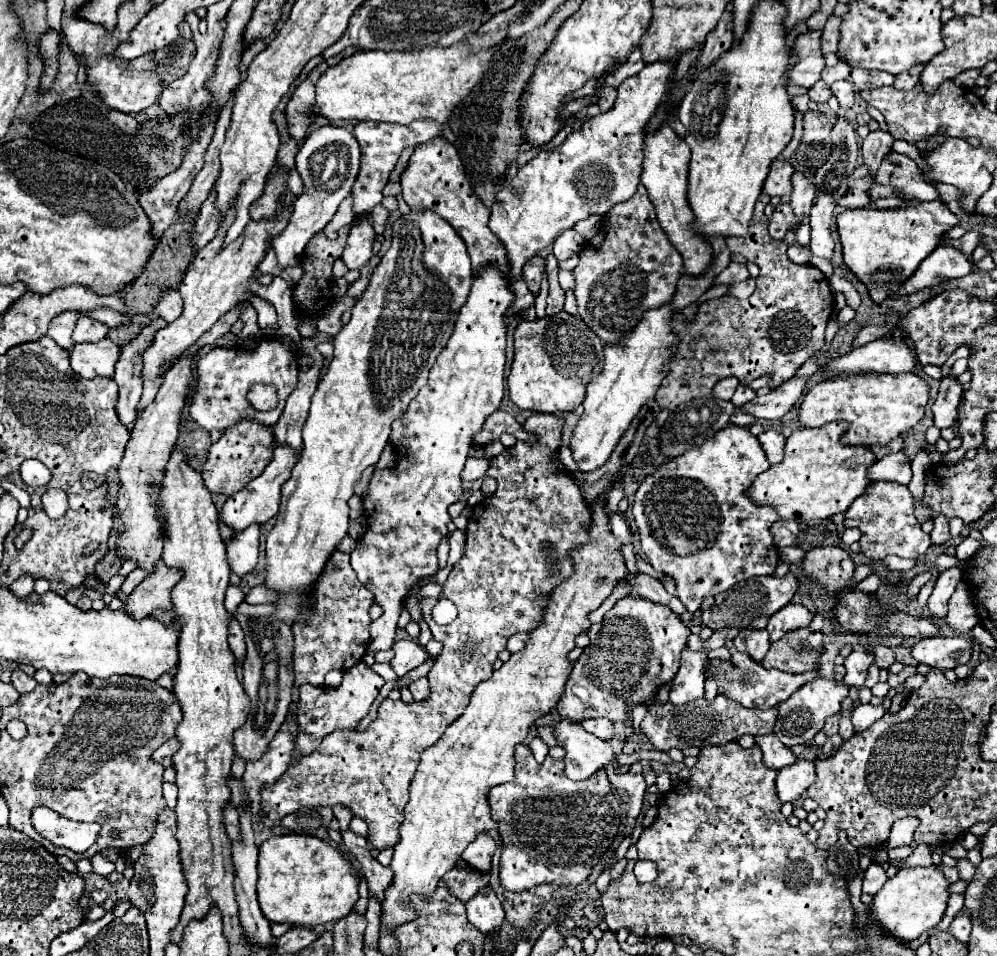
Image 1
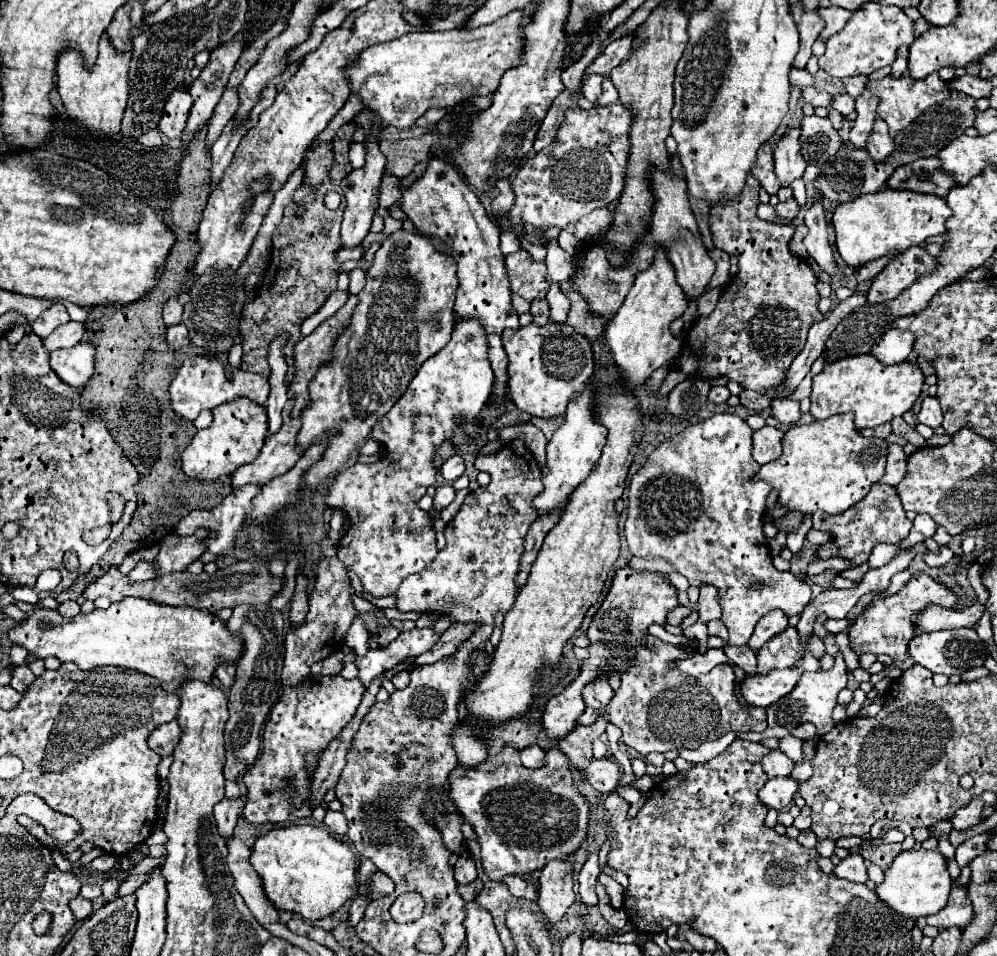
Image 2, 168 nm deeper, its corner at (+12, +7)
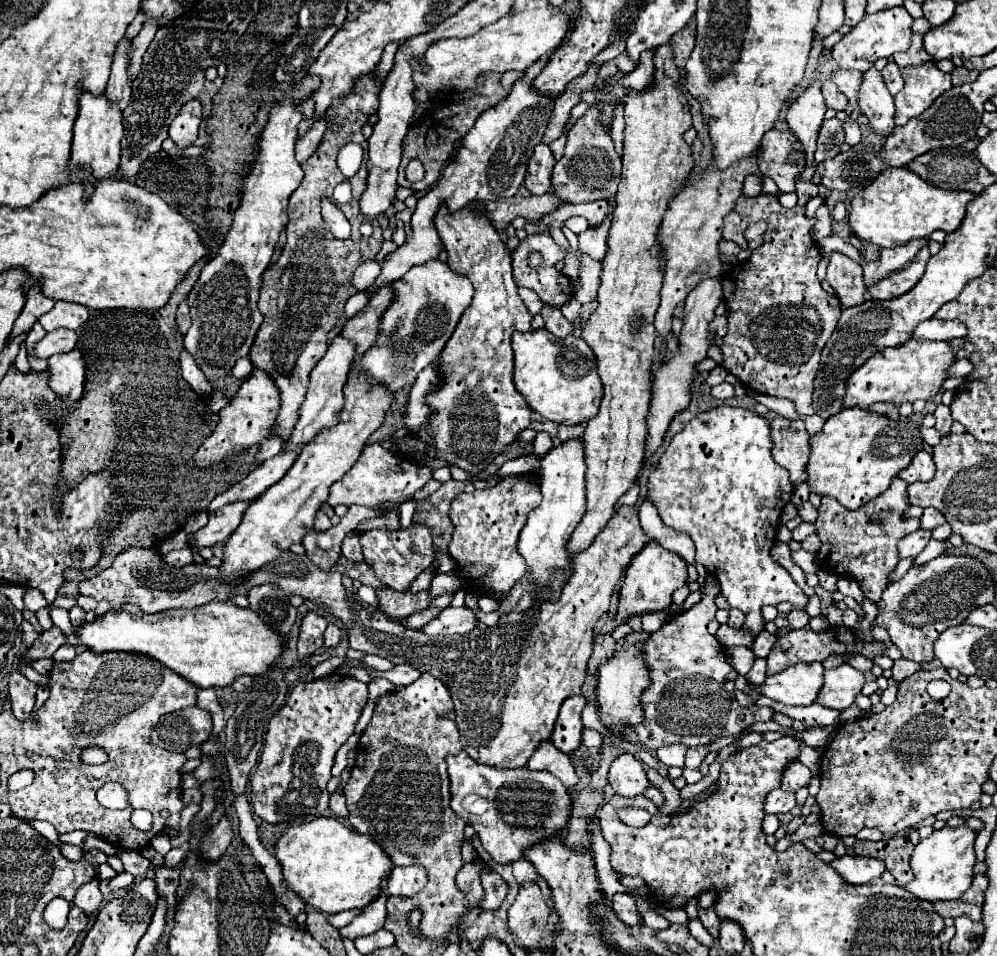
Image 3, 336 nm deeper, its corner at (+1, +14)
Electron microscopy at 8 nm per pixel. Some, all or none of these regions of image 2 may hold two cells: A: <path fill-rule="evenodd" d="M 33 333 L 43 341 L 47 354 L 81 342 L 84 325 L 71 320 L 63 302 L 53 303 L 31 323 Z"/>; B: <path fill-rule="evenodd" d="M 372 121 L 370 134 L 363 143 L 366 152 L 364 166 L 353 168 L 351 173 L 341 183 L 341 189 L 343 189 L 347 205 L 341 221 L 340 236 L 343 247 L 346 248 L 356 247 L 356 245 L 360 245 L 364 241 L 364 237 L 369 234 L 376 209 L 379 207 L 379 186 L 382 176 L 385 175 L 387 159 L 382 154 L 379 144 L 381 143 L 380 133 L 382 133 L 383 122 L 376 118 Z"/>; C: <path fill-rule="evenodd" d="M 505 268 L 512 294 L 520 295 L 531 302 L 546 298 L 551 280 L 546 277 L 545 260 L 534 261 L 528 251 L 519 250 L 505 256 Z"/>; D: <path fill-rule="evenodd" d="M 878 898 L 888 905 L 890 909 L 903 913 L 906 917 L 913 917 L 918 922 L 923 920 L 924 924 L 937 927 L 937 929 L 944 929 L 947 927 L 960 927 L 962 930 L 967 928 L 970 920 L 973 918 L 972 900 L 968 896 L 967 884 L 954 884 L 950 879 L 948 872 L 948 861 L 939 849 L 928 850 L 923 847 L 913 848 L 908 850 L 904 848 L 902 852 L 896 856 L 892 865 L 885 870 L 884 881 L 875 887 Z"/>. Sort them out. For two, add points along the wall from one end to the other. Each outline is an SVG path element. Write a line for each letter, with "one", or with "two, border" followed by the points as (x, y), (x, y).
A: two, border (70, 319), (67, 323), (56, 327), (42, 339)
B: one
C: one
D: two, border (955, 884), (950, 890), (947, 903), (937, 912), (928, 915), (923, 920)

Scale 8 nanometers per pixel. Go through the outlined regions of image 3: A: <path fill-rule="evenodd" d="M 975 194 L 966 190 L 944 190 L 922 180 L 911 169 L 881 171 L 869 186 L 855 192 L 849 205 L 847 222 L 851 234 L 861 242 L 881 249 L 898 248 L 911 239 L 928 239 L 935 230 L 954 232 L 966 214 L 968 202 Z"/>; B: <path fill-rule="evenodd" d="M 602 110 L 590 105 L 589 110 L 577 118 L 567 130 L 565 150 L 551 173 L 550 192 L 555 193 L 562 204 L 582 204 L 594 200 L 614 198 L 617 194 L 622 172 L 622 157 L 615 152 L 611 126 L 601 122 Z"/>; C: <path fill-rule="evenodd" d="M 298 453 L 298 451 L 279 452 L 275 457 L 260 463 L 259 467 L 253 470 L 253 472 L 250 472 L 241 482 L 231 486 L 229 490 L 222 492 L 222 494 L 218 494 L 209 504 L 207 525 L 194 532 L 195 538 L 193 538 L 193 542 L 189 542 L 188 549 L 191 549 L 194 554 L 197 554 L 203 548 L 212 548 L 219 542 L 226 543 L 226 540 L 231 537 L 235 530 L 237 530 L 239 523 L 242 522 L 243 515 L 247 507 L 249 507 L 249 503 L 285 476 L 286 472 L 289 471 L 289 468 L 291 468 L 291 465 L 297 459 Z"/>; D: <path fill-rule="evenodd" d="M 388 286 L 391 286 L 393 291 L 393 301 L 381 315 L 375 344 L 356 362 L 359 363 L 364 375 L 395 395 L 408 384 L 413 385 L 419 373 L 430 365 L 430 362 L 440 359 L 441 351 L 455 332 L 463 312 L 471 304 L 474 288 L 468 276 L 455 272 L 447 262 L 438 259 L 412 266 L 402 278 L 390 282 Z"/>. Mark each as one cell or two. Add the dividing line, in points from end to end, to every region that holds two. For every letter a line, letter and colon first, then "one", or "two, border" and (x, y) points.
A: one
B: one
C: two, border (248, 503), (241, 500), (235, 501), (209, 512)
D: one

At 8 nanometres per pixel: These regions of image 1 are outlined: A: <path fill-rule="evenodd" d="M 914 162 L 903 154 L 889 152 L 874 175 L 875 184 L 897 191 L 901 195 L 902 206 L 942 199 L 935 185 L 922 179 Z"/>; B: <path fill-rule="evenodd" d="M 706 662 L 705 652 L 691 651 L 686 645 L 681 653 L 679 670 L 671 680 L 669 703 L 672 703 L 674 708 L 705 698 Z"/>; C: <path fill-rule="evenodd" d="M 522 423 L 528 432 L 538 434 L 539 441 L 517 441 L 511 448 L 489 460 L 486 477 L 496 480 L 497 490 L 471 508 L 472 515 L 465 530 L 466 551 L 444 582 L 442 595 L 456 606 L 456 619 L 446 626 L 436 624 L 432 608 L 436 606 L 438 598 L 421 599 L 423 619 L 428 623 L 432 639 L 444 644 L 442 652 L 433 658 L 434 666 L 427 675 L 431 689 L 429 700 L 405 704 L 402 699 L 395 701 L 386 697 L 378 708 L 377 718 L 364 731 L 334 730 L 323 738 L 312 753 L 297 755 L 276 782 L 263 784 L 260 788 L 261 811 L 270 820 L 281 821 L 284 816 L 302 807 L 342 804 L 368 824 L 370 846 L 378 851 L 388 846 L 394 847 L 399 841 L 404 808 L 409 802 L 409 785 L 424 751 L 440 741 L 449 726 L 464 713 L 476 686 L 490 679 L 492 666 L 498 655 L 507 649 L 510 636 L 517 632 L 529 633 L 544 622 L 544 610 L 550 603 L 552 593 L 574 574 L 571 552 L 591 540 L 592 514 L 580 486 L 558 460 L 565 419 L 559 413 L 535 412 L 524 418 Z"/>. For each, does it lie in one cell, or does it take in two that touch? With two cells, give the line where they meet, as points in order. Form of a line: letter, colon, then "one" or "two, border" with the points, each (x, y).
A: one
B: one
C: one

